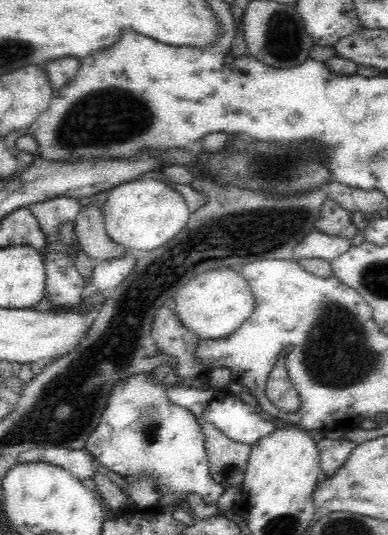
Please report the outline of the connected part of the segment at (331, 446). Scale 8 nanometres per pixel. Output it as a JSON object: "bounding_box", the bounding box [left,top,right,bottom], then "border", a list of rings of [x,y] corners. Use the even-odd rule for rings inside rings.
{"bounding_box":[317,437,356,477],"border":[[[325,437],[321,442],[318,442],[317,447],[320,453],[321,470],[324,476],[332,477],[342,469],[348,456],[351,456],[350,452],[356,448],[356,444],[348,441],[345,437],[335,440]]]}

